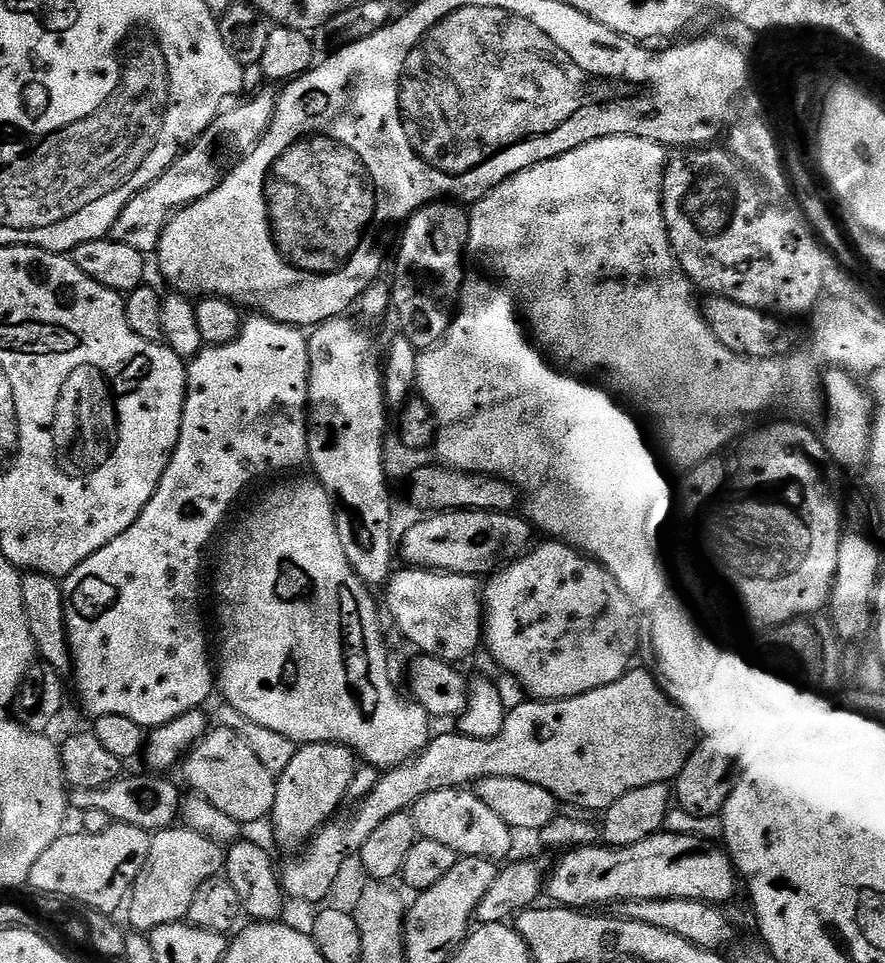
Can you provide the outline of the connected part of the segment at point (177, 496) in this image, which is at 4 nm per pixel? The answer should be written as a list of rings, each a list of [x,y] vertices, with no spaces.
[[[252,314],[243,321],[235,340],[225,344],[214,344],[201,348],[197,356],[187,361],[188,395],[184,397],[182,422],[176,449],[168,460],[166,470],[156,487],[156,493],[142,510],[142,514],[118,538],[114,538],[102,550],[90,554],[68,576],[63,577],[64,622],[68,631],[68,645],[72,648],[72,667],[76,676],[76,692],[80,695],[80,704],[92,718],[106,714],[118,714],[138,722],[145,730],[153,730],[188,711],[203,709],[204,703],[214,696],[214,664],[208,661],[208,640],[204,637],[204,624],[200,621],[200,559],[204,556],[204,547],[212,535],[220,528],[220,523],[228,516],[228,511],[236,504],[236,499],[247,490],[248,484],[255,482],[267,472],[288,472],[302,465],[308,459],[308,435],[306,419],[308,409],[308,336],[295,324],[283,324],[269,316]]]

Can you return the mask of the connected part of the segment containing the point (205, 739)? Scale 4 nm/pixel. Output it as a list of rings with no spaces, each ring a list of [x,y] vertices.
[[[219,726],[208,730],[200,740],[187,751],[182,760],[184,780],[191,791],[202,797],[210,806],[222,810],[222,814],[234,818],[240,825],[267,821],[272,814],[276,776],[254,755],[254,750],[234,730]]]

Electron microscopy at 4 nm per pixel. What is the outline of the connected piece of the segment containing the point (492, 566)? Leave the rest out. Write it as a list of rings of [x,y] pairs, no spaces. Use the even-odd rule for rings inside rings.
[[[457,510],[455,512],[437,512],[435,514],[429,515],[427,518],[429,520],[420,520],[417,522],[413,528],[408,528],[404,532],[404,537],[399,537],[398,540],[398,556],[404,559],[403,563],[405,565],[414,568],[427,568],[433,572],[453,572],[459,576],[474,576],[477,578],[487,577],[489,574],[497,571],[501,566],[513,561],[517,556],[523,556],[525,552],[528,551],[530,545],[533,543],[532,532],[534,533],[534,528],[531,523],[523,515],[516,516],[512,512],[478,512],[475,510]]]

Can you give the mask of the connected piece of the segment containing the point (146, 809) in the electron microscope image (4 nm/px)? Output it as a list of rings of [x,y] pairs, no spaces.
[[[124,774],[119,780],[110,782],[105,788],[95,788],[94,790],[71,789],[71,807],[77,813],[86,810],[102,810],[107,814],[109,821],[134,826],[149,834],[155,834],[164,828],[173,827],[181,819],[182,792],[176,789],[174,781],[167,780],[167,775],[147,775],[128,776],[128,774]]]

